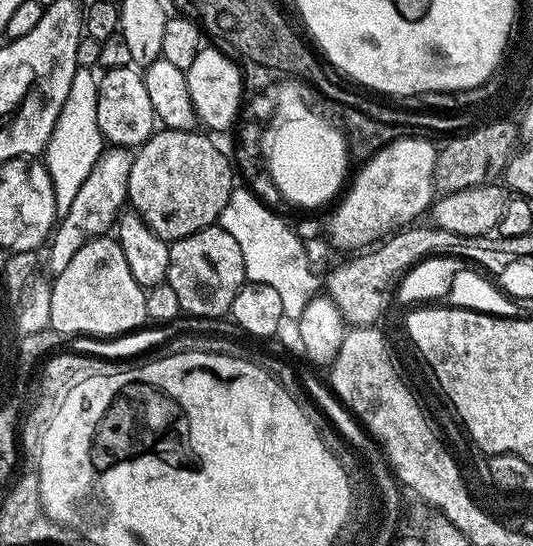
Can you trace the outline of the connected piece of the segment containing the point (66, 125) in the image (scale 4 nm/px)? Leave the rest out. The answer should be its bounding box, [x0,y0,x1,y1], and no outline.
[43,66,103,214]

